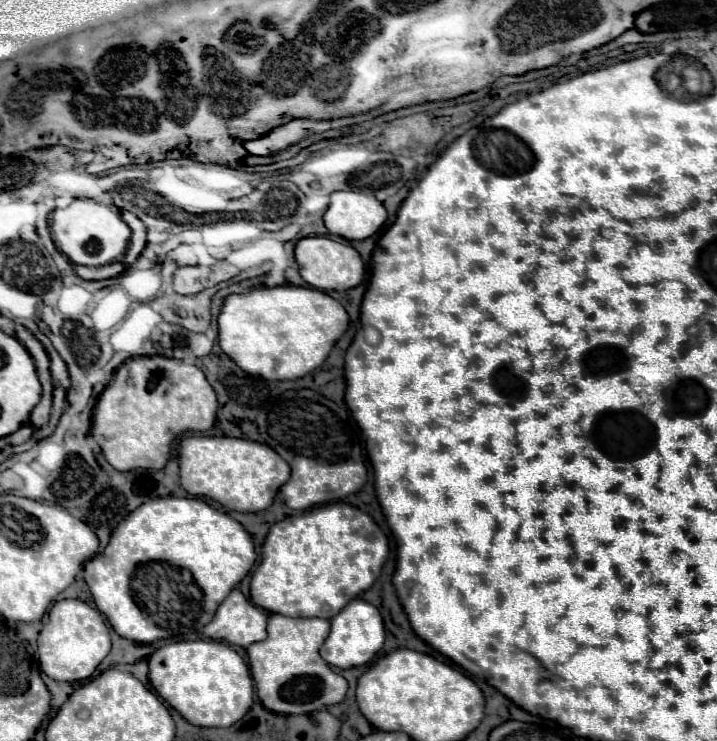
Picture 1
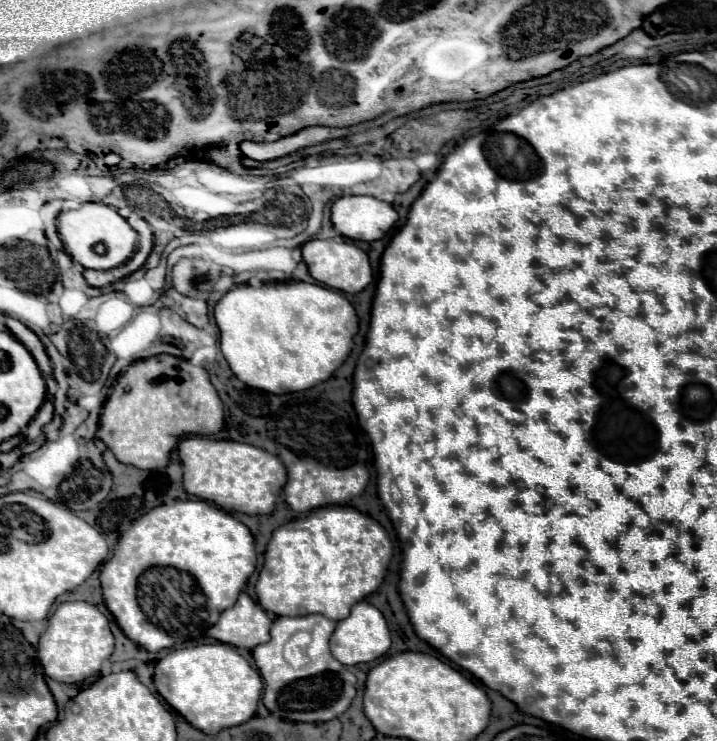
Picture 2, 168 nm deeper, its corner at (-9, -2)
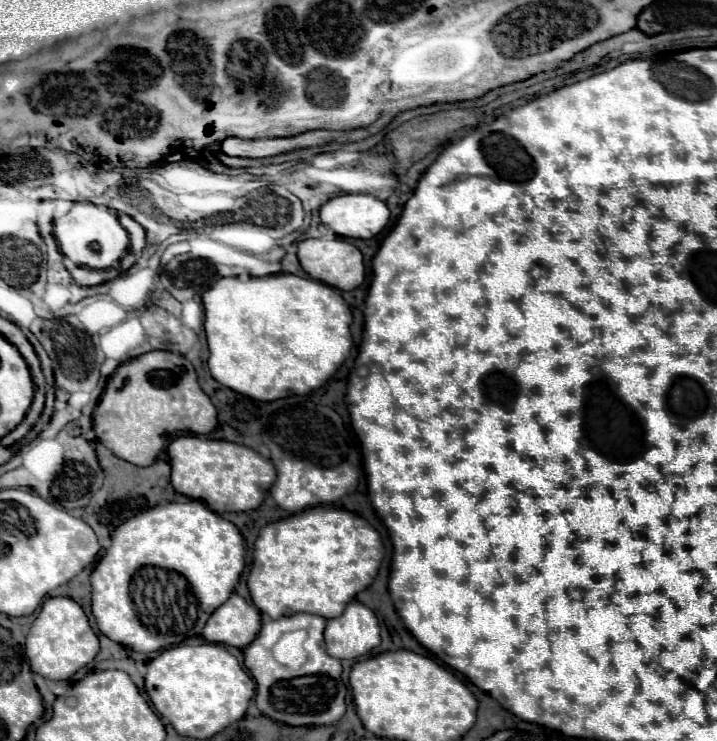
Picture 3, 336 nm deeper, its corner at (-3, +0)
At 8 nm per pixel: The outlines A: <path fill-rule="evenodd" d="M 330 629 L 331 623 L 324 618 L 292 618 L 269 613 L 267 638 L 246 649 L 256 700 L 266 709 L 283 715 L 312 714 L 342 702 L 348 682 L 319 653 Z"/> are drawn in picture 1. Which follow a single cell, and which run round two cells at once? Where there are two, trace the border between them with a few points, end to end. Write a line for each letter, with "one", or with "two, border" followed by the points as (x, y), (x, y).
A: one

